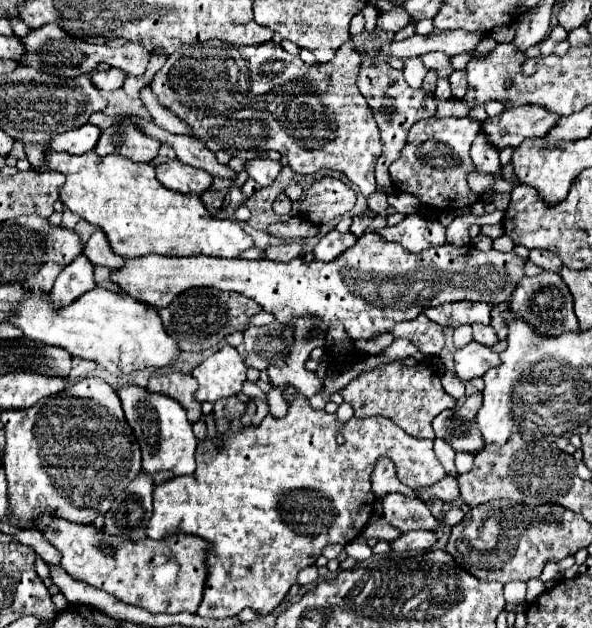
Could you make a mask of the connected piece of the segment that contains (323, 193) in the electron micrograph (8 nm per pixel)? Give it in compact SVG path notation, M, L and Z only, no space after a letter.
M323 177L311 185L307 197L301 201L299 215L315 225L323 225L349 213L355 205L355 199L357 197L353 189L349 189L345 183L333 177Z

